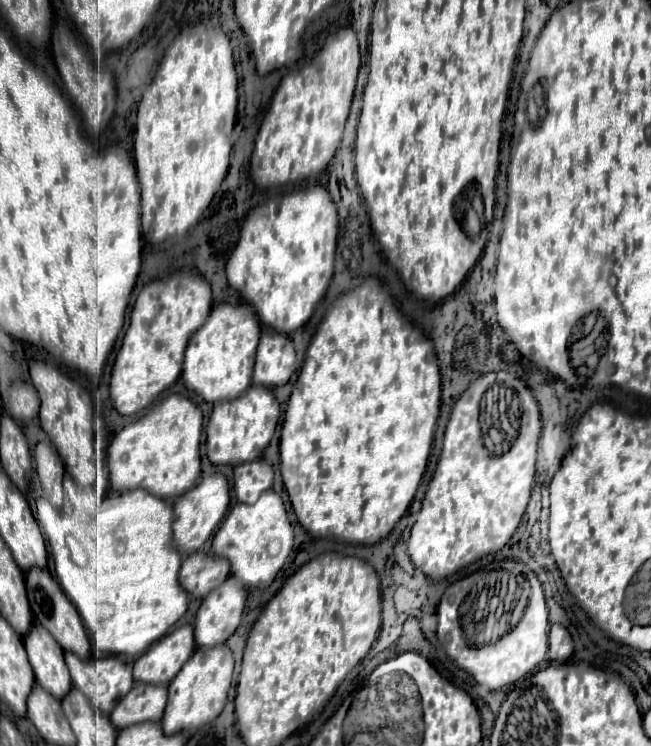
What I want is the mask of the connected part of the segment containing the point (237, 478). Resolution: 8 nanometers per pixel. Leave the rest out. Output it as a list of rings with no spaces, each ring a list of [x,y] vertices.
[[[254,459],[234,467],[234,493],[240,503],[256,503],[260,493],[272,487],[272,465],[266,459]]]

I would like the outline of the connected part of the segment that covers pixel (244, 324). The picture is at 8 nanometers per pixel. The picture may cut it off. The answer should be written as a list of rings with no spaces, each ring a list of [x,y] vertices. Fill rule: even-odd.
[[[216,305],[206,323],[192,335],[184,355],[184,383],[204,401],[240,397],[252,385],[252,367],[260,337],[260,321],[250,305]]]

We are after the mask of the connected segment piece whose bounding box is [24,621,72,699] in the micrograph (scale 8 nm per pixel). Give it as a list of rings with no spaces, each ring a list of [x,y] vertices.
[[[36,621],[24,637],[24,645],[36,675],[36,683],[56,699],[68,695],[72,689],[72,679],[64,661],[64,651],[48,629]]]

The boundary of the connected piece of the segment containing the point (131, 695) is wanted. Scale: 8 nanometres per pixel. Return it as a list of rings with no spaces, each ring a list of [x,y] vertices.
[[[134,681],[126,697],[122,697],[110,713],[116,729],[142,721],[160,721],[166,707],[166,685],[150,685]]]

